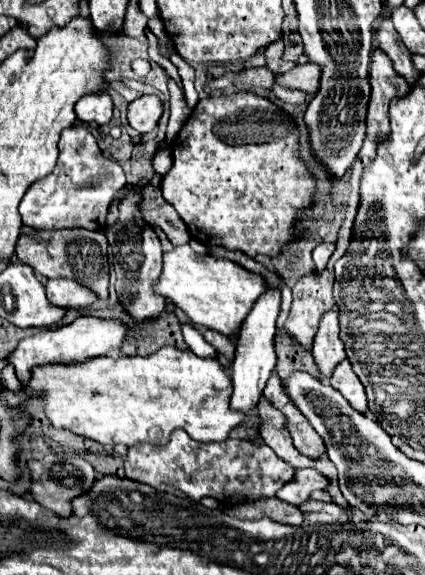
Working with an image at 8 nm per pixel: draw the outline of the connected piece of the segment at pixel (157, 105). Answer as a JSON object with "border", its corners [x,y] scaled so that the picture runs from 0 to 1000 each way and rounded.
{"border":[[[332,167],[299,188],[299,212],[322,230],[355,230],[384,198],[384,184],[369,167]]]}

